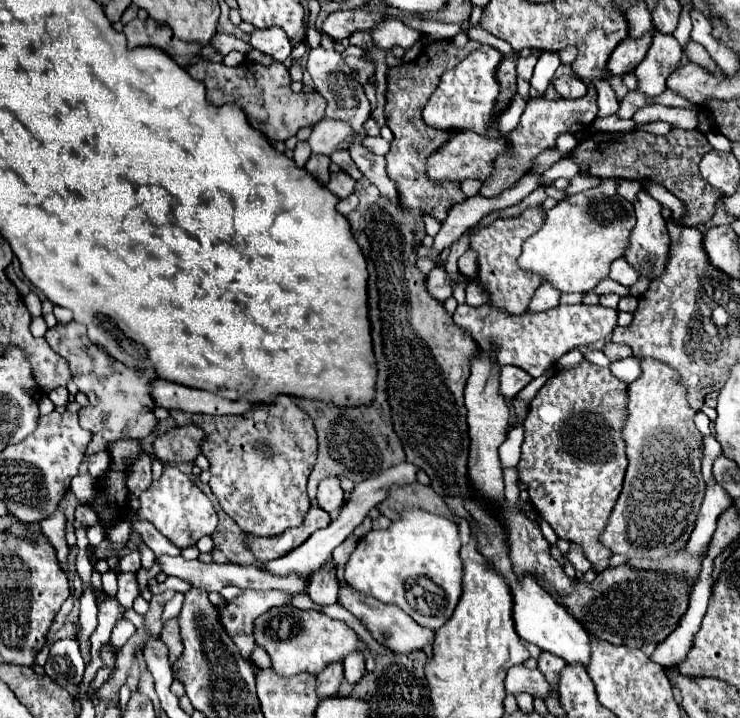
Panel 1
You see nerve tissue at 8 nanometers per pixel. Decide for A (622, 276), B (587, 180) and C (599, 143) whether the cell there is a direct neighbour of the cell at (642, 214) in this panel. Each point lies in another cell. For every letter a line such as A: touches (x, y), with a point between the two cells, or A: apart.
A: touches (632, 264)
B: apart
C: touches (647, 178)

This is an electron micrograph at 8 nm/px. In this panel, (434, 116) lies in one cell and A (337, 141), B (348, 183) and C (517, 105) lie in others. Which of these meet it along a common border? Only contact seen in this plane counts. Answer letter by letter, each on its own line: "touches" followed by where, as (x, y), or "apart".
A: apart
B: apart
C: touches (498, 124)

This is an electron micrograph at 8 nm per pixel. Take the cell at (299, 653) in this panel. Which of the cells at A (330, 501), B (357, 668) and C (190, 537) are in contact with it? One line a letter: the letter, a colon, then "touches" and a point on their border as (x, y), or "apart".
A: apart
B: touches (351, 653)
C: apart

